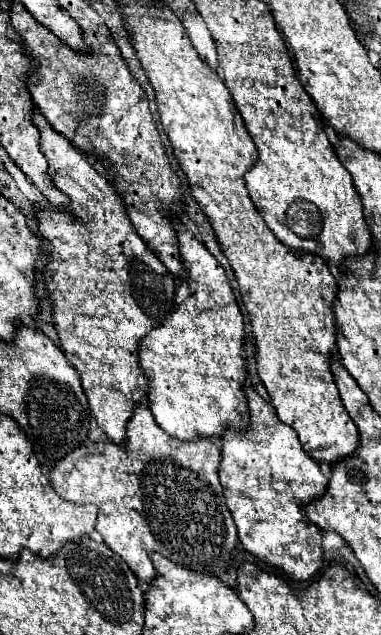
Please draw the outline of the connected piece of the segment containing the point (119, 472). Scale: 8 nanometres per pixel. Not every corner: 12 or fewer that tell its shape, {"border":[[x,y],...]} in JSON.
{"border":[[146,406],[76,448],[58,496],[142,584],[152,552],[224,580],[238,532],[216,444]]}

